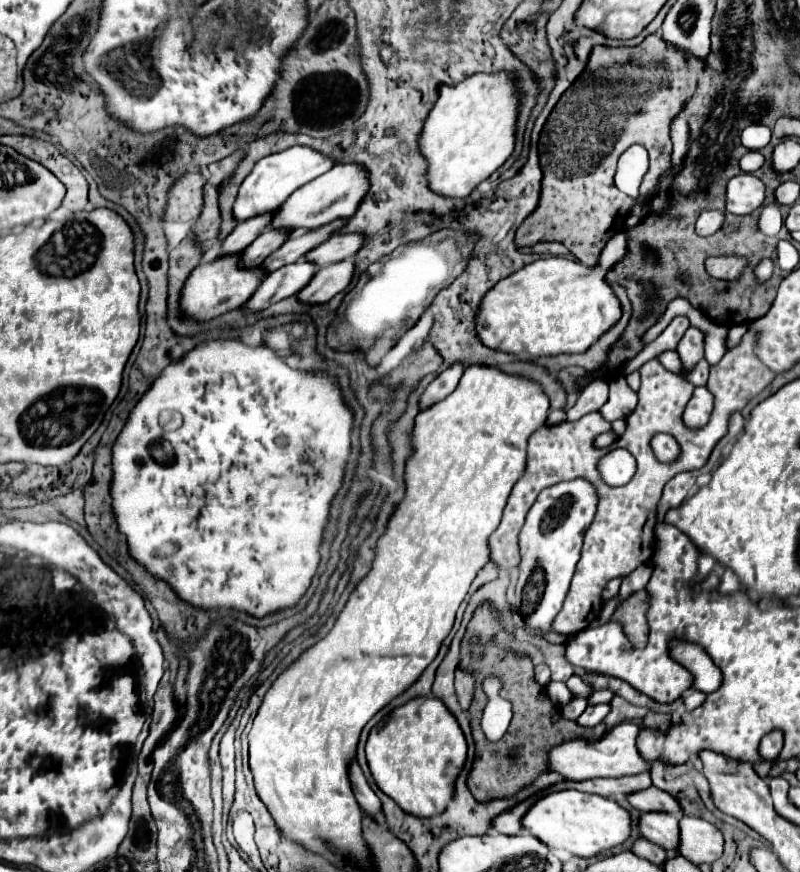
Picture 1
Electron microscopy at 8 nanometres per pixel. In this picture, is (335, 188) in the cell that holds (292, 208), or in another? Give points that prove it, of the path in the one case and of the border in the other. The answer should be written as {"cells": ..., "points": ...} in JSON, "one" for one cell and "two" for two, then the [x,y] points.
{"cells":"one","points":[[316,204]]}

